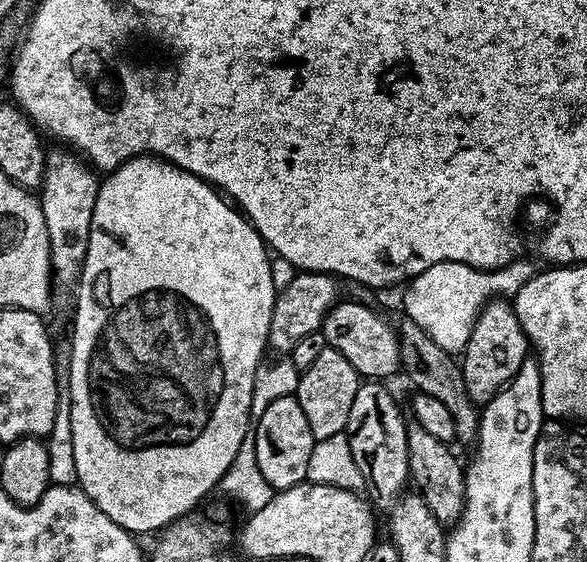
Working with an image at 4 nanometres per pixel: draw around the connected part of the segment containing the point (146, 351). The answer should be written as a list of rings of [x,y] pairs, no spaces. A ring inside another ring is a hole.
[[[133,156],[99,183],[96,210],[92,210],[88,254],[82,263],[82,276],[76,289],[78,305],[74,308],[68,385],[72,430],[68,433],[68,440],[70,452],[74,455],[74,472],[78,475],[77,487],[126,532],[154,534],[167,528],[172,521],[195,511],[198,503],[213,488],[215,491],[221,485],[222,476],[228,466],[232,466],[232,458],[236,458],[236,450],[240,450],[244,438],[251,431],[250,407],[254,379],[264,360],[262,351],[265,353],[268,348],[266,339],[276,295],[270,269],[271,259],[261,234],[237,207],[227,203],[205,180],[168,160],[157,156]]]

